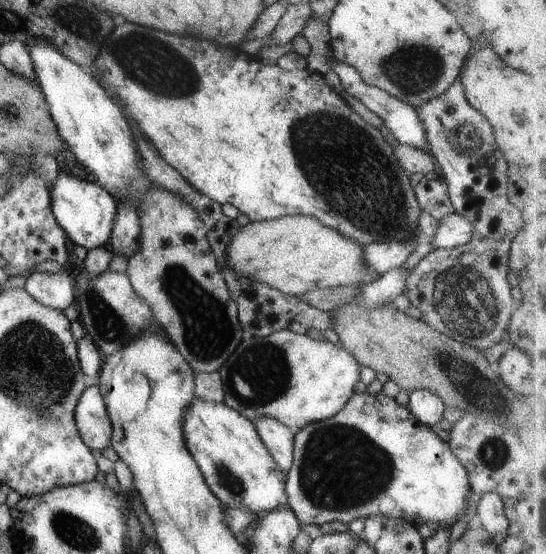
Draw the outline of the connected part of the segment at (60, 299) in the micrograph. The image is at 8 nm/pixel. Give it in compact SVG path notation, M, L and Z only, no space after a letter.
M74 267L63 268L58 274L32 272L25 279L24 289L43 306L53 310L66 309L75 303Z

